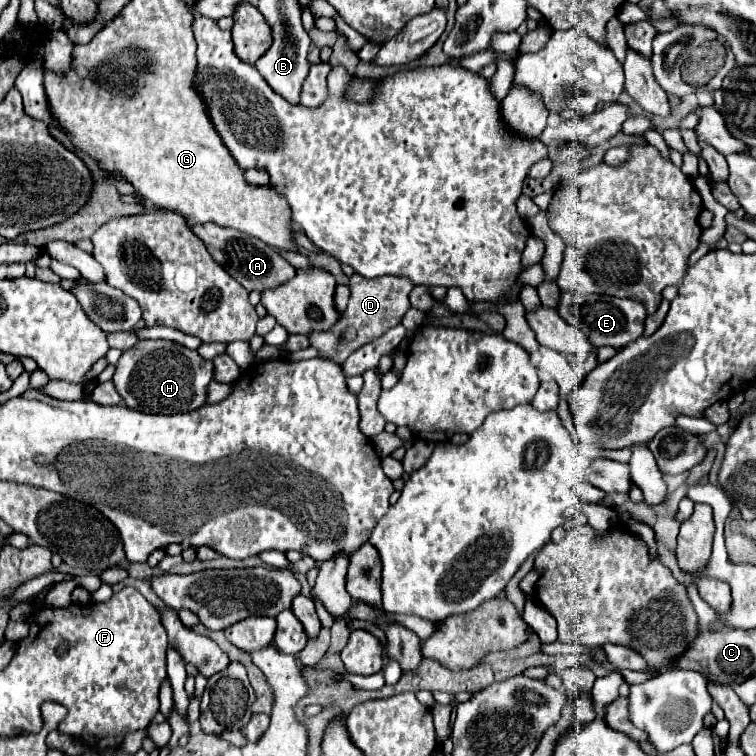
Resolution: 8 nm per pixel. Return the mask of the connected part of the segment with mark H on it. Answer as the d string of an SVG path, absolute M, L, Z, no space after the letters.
M140 340L132 350L124 352L116 364L112 384L126 402L128 408L140 410L146 414L184 414L200 408L206 402L206 388L214 378L214 366L202 366L204 358L196 350L188 350L170 340Z

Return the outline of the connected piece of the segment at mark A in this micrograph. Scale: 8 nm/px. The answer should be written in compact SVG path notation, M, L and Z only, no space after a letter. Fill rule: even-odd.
M202 224L202 226L194 226L192 228L194 234L206 244L208 252L230 272L232 278L236 278L248 292L256 290L256 292L264 292L266 288L278 288L280 284L286 284L294 274L296 268L292 272L292 266L268 244L264 244L262 240L248 236L240 230L234 228L224 228L218 224ZM240 238L242 238L242 250L240 250Z

